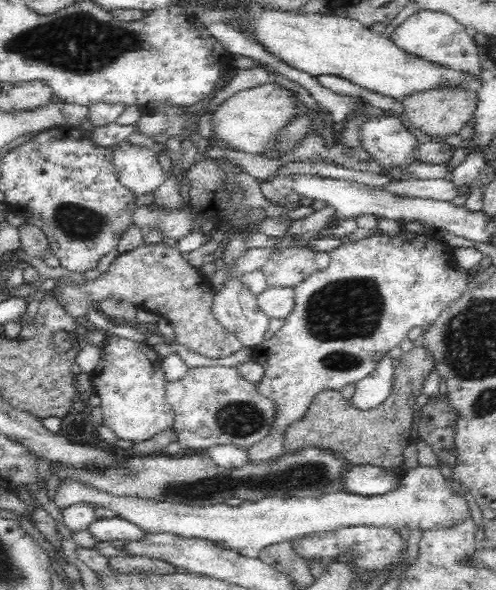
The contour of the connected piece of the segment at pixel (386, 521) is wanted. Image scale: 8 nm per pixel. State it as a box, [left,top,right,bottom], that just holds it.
[54,465,470,559]

